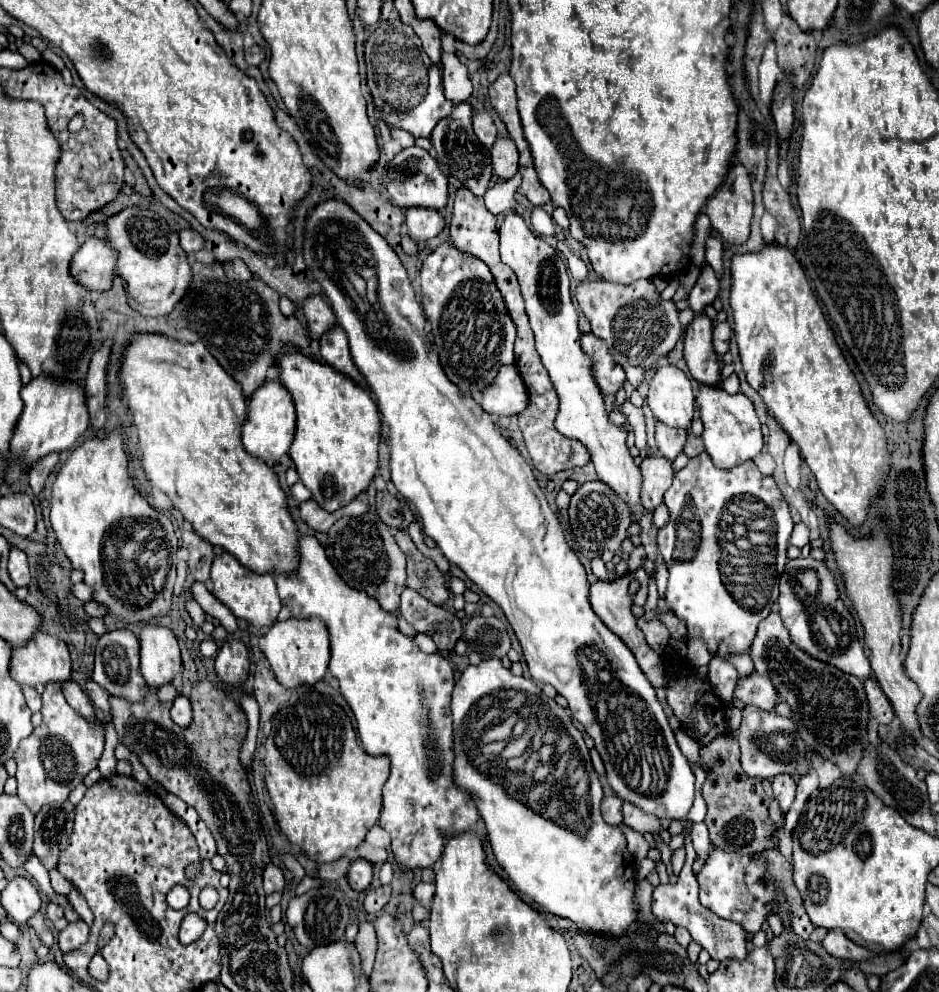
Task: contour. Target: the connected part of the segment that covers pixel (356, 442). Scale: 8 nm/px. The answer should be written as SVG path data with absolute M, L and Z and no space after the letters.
M283 352L279 356L277 366L281 368L279 380L291 392L295 408L297 408L297 432L295 440L289 448L289 456L297 468L301 482L311 490L313 498L327 512L335 512L355 500L361 492L365 492L379 468L379 442L381 442L381 416L371 394L341 372L333 370L319 360L311 360L301 352Z

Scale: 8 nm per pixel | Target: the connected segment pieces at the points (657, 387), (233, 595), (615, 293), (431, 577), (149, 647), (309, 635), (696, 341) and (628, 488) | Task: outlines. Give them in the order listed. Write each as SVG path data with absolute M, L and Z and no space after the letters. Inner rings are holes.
M667 364L663 368L657 368L655 376L649 382L647 402L649 402L649 408L653 410L653 414L655 414L655 418L659 422L663 422L667 426L675 426L675 428L687 430L687 442L685 442L683 452L689 458L699 456L703 452L703 440L701 440L701 436L695 436L691 432L691 422L693 422L693 414L695 414L695 394L693 394L693 388L691 388L691 380L679 368L671 366L671 364Z
M223 552L215 558L211 566L211 582L213 582L213 594L233 612L235 618L247 620L257 628L271 626L277 620L277 614L281 610L281 600L271 574L255 574L249 568L245 568L239 560L235 560L235 556Z
M587 278L577 286L575 298L591 322L593 334L607 342L613 360L623 366L627 382L633 388L639 388L645 382L645 372L655 368L659 358L667 356L681 338L683 326L679 324L675 302L663 300L649 280L637 280L631 286L623 286Z
M393 530L393 536L407 556L405 586L411 588L411 590L417 590L425 600L431 600L437 606L447 604L447 600L451 598L451 592L449 592L449 586L447 586L445 574L435 566L435 562L431 558L423 556L417 550L413 540L405 532Z
M143 624L139 634L139 654L141 654L141 674L149 686L163 686L165 682L173 682L175 674L181 670L181 652L175 634L157 624Z
M289 618L283 622L275 622L269 628L269 632L261 638L259 648L269 660L275 678L285 688L297 688L303 684L313 686L325 676L331 658L327 624L323 624L323 620L319 618Z
M697 314L685 330L685 362L699 384L721 386L721 366L711 344L713 324L705 314Z
M507 216L499 228L499 254L503 264L507 264L519 282L523 300L525 300L525 310L535 334L535 348L541 356L541 362L551 378L551 384L559 396L559 412L555 418L555 428L557 432L561 432L567 438L575 438L579 440L587 452L591 454L591 462L595 464L597 476L599 480L603 480L605 484L609 484L617 496L621 496L631 508L633 508L633 518L635 522L641 520L643 514L643 506L641 506L641 498L639 498L639 490L641 490L641 472L633 462L633 456L627 448L627 430L623 426L615 426L609 416L607 416L607 408L603 402L603 396L599 392L599 386L595 384L595 376L593 376L593 364L591 358L583 352L581 348L581 332L577 328L577 312L575 306L571 304L569 298L569 274L567 274L567 264L565 260L561 260L555 252L555 248L551 248L541 236L533 234L531 228L525 224L525 220L521 216Z

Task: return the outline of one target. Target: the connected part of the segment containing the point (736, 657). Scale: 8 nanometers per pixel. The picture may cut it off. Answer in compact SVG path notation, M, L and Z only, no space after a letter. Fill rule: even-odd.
M749 648L741 654L729 654L727 660L739 670L739 676L747 676L753 672L753 662L751 662L751 656L749 656Z

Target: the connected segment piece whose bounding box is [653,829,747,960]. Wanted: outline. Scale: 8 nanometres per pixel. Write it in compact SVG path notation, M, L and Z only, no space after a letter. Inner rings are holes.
M682 831L685 834L684 847L686 850L686 860L677 878L675 884L659 884L653 892L653 914L659 922L673 922L675 926L683 926L693 934L693 940L699 942L715 960L727 960L731 956L735 956L737 960L743 960L747 956L747 948L745 948L745 930L741 924L723 920L715 914L711 914L711 910L703 908L697 894L699 894L699 886L697 886L697 878L693 874L692 865L695 861L695 850L693 847L691 835Z

